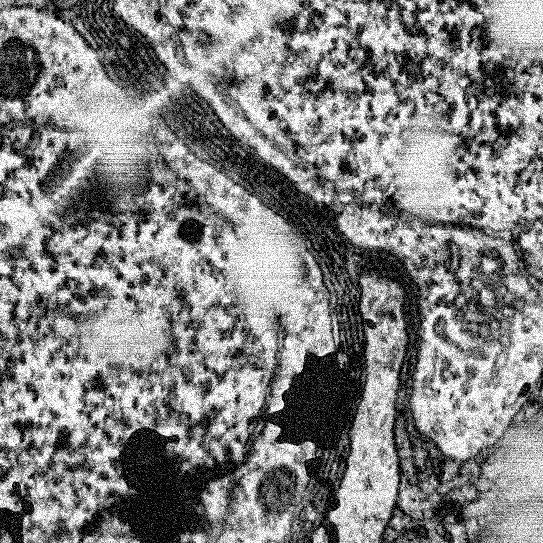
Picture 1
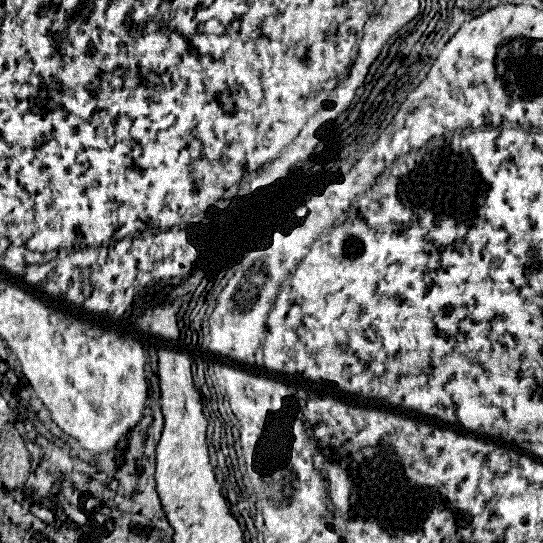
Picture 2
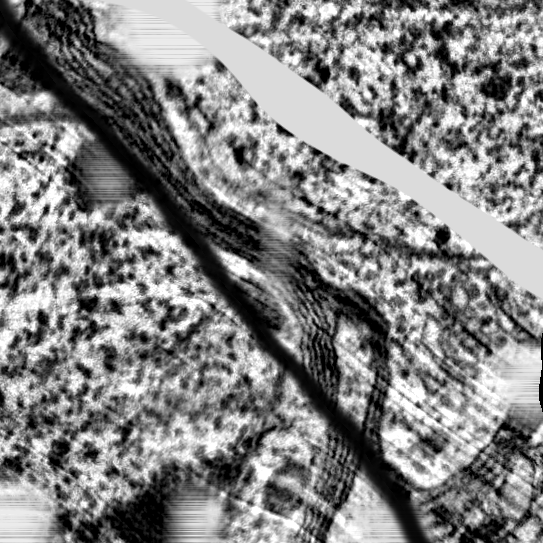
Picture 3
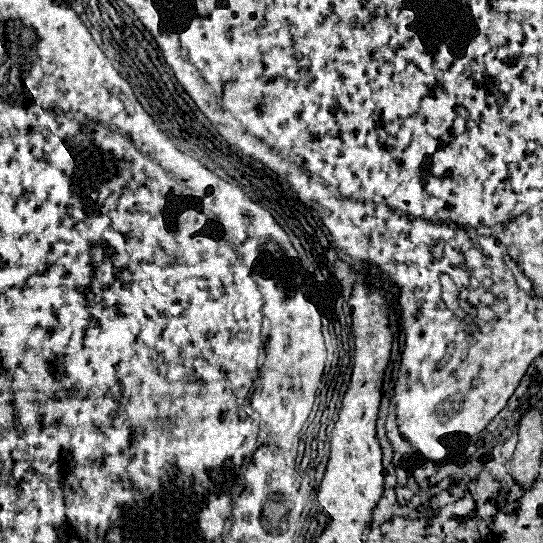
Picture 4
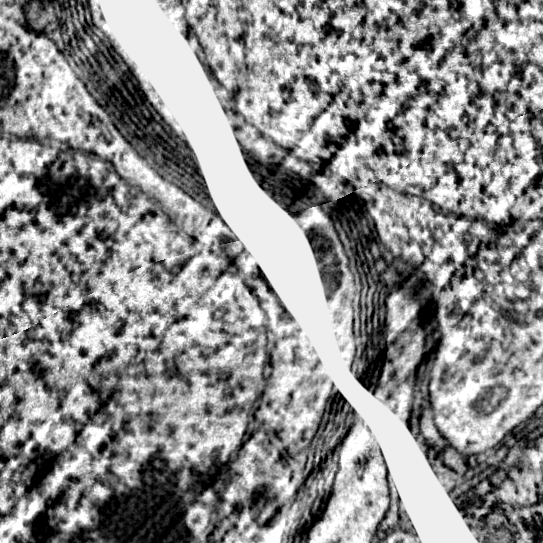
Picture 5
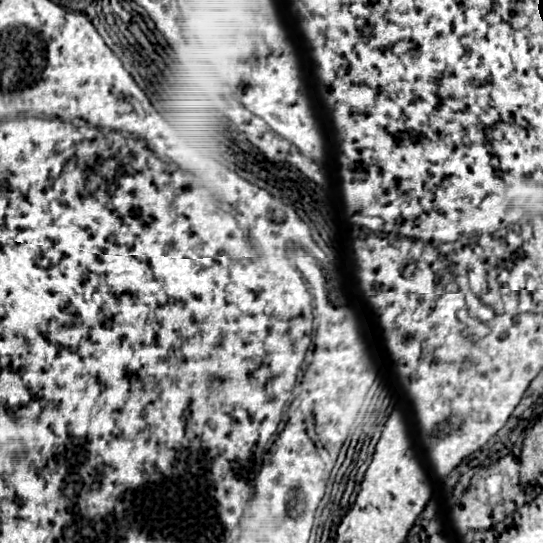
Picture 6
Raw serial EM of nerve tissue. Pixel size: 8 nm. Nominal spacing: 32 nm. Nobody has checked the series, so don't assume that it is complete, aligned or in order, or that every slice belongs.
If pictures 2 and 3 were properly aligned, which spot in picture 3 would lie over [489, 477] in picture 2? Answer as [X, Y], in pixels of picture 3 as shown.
[62, 491]

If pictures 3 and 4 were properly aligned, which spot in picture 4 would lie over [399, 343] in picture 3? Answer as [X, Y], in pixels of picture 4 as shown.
[416, 303]

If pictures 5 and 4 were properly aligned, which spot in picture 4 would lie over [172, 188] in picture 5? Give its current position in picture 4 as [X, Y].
[191, 162]

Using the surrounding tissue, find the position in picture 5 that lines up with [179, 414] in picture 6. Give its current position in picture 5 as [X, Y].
[142, 425]

